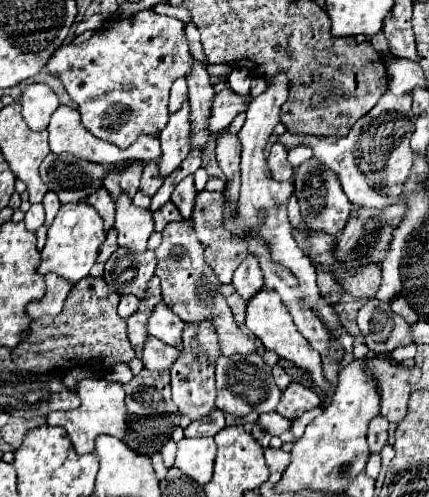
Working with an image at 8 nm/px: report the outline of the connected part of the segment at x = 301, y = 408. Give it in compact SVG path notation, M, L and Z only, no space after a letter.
M291 383L281 395L277 413L287 417L289 421L293 421L293 419L301 417L305 411L317 407L319 403L321 403L321 399L311 387L305 387L301 383Z

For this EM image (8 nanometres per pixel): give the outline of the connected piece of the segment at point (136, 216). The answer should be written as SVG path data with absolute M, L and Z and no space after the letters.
M121 193L115 199L115 205L115 229L119 231L119 245L135 251L145 251L147 239L153 233L151 211L135 207L127 193Z

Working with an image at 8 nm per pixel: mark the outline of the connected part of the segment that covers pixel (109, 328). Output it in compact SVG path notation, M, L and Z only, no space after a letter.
M83 277L69 293L65 309L59 315L45 315L35 319L23 333L17 347L11 349L13 363L29 373L47 373L51 369L69 369L79 363L111 367L115 363L129 363L135 351L127 337L125 319L117 313L119 295L109 289L105 279Z

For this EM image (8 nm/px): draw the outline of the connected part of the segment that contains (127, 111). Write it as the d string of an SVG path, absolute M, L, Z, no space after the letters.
M141 11L131 17L113 17L103 29L95 31L79 45L59 47L47 63L47 71L59 77L77 103L81 121L95 137L109 141L121 149L129 147L141 133L157 137L167 125L167 99L171 83L189 71L189 45L183 33L183 21L159 15L155 11Z

